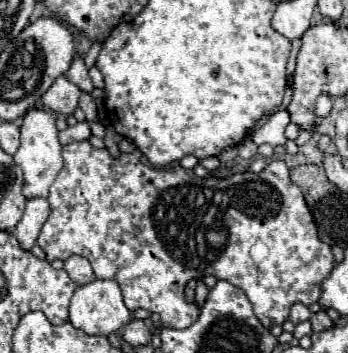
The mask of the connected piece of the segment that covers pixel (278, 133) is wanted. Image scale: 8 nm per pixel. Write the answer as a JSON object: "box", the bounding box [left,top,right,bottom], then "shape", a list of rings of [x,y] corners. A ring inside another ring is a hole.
{"box":[251,109,290,147],"shape":[[[284,109],[284,111],[278,111],[278,113],[270,115],[268,121],[266,121],[258,131],[252,133],[251,139],[256,145],[262,145],[262,143],[268,143],[268,145],[272,145],[272,147],[276,147],[276,145],[286,145],[288,139],[286,139],[286,135],[284,135],[284,129],[286,129],[288,123],[290,123],[288,111],[286,111],[286,109]]]}

